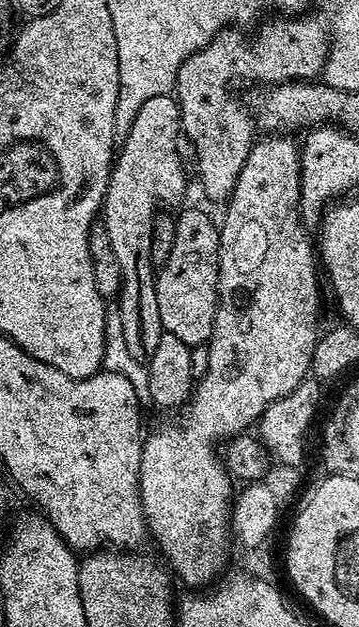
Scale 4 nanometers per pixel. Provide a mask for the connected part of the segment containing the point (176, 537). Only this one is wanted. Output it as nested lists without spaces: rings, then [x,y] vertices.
[[[267,135],[264,136],[262,139],[264,141],[256,140],[251,147],[251,154],[247,156],[245,159],[245,167],[241,167],[241,175],[237,175],[237,183],[235,185],[235,189],[232,191],[230,197],[227,198],[225,202],[225,208],[227,208],[227,214],[224,215],[223,221],[221,220],[221,224],[219,225],[219,298],[217,299],[217,311],[215,312],[215,318],[213,319],[213,331],[211,332],[211,340],[207,342],[207,347],[209,349],[209,367],[207,373],[204,377],[198,378],[196,380],[192,390],[191,390],[191,397],[188,398],[185,405],[182,406],[174,414],[175,421],[167,421],[164,425],[159,425],[156,427],[152,433],[148,432],[146,434],[144,443],[143,443],[143,450],[141,451],[141,467],[139,468],[139,502],[143,504],[143,518],[147,520],[147,528],[149,530],[150,536],[153,538],[155,536],[155,541],[159,544],[159,549],[161,552],[167,556],[167,561],[171,564],[170,572],[174,574],[176,573],[177,576],[180,577],[181,580],[184,581],[187,585],[195,585],[191,587],[207,587],[203,585],[207,585],[210,583],[211,580],[214,582],[216,578],[220,576],[218,575],[219,572],[223,569],[223,564],[227,561],[227,540],[230,542],[232,540],[233,534],[231,532],[231,507],[233,504],[233,488],[231,489],[231,485],[233,486],[233,478],[230,473],[228,473],[227,468],[223,465],[222,456],[217,452],[217,449],[214,449],[214,445],[217,444],[218,446],[220,443],[226,442],[228,439],[244,432],[250,430],[252,426],[258,422],[259,416],[266,411],[269,407],[269,403],[273,403],[277,399],[281,399],[285,395],[289,395],[289,391],[293,391],[293,387],[297,387],[303,381],[308,380],[309,374],[311,373],[311,360],[313,359],[313,351],[315,350],[315,344],[319,342],[321,336],[321,328],[319,329],[319,281],[321,285],[321,277],[315,274],[315,265],[317,269],[317,253],[316,250],[313,248],[313,241],[307,238],[308,230],[305,228],[304,222],[301,220],[301,214],[299,212],[299,151],[300,146],[298,144],[295,145],[293,142],[290,141],[290,136],[287,135]]]

